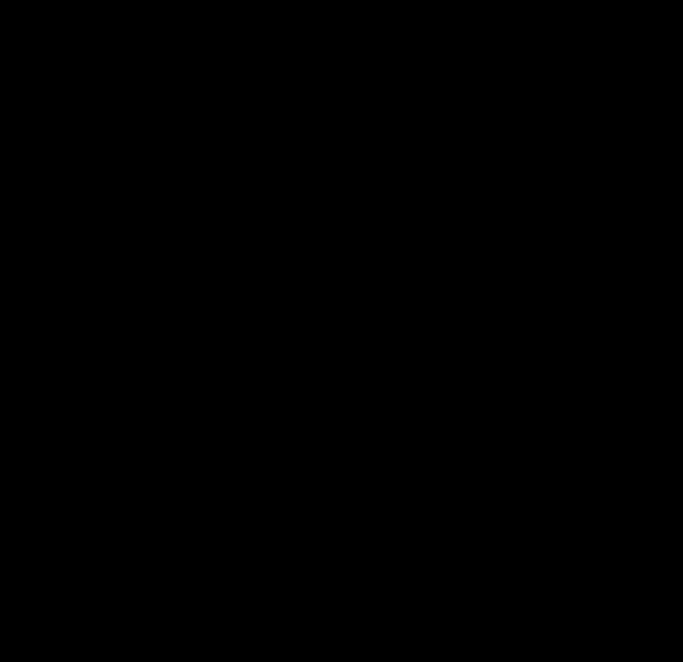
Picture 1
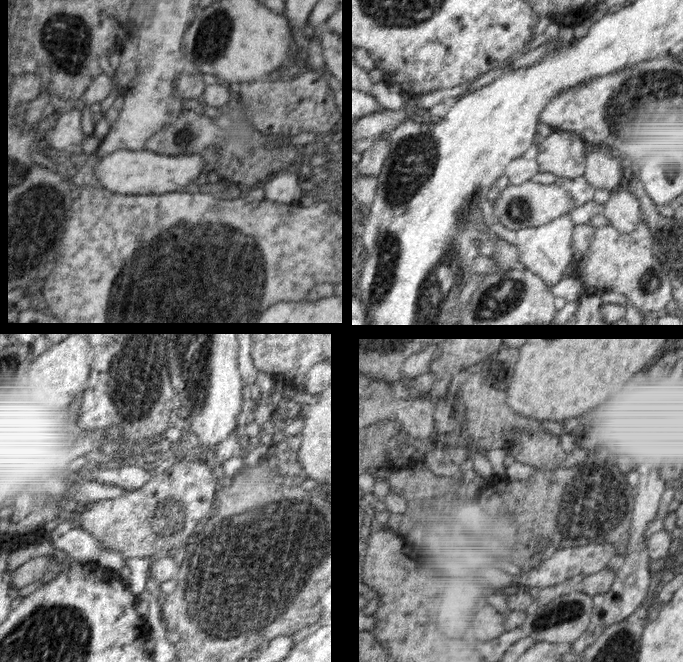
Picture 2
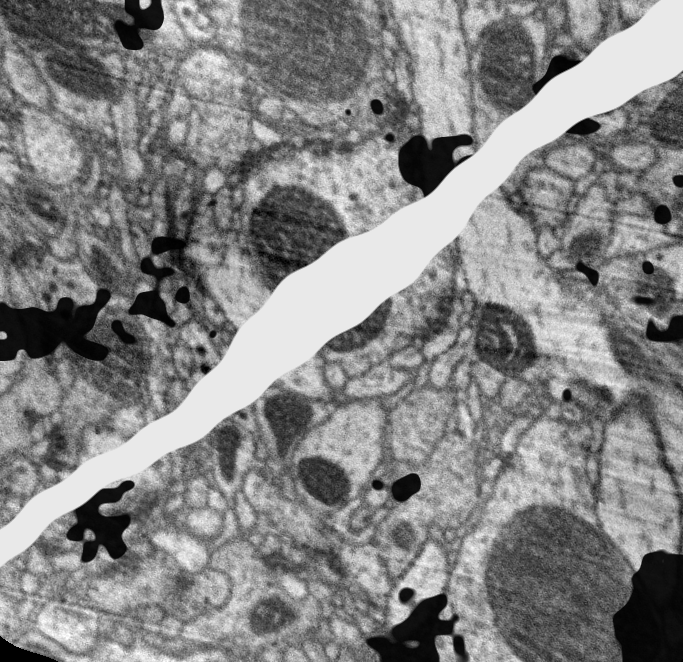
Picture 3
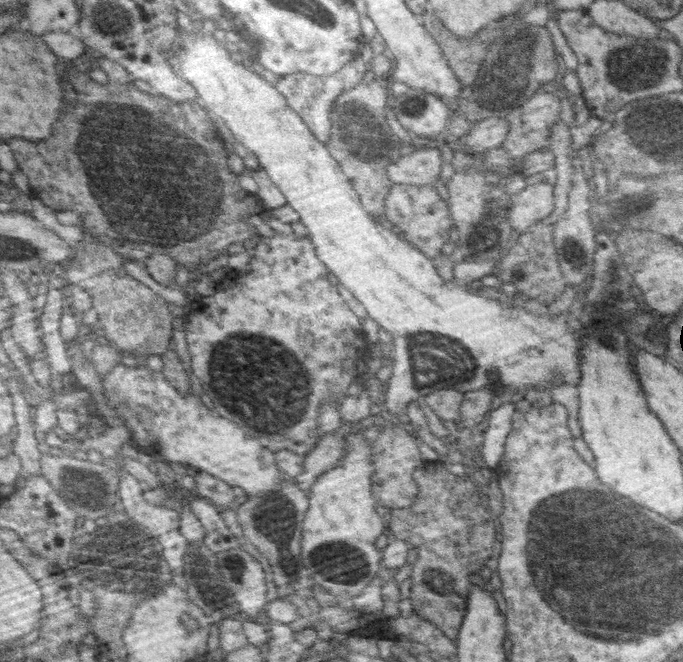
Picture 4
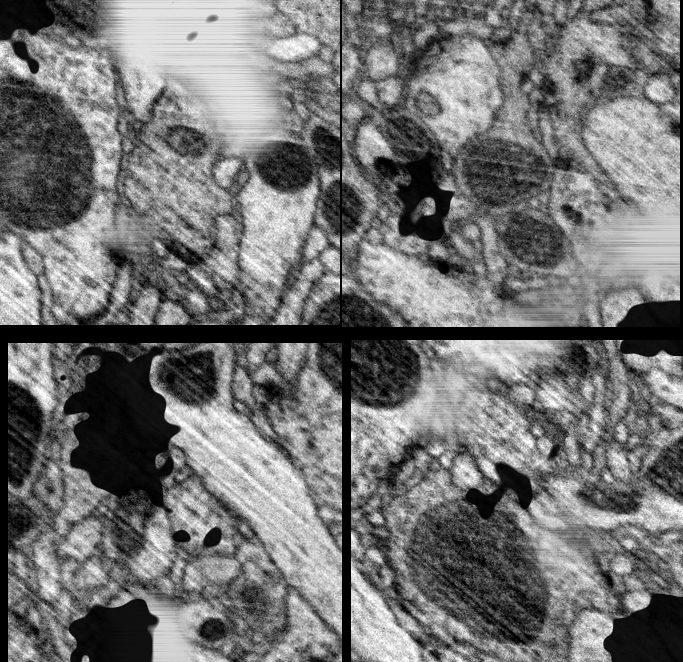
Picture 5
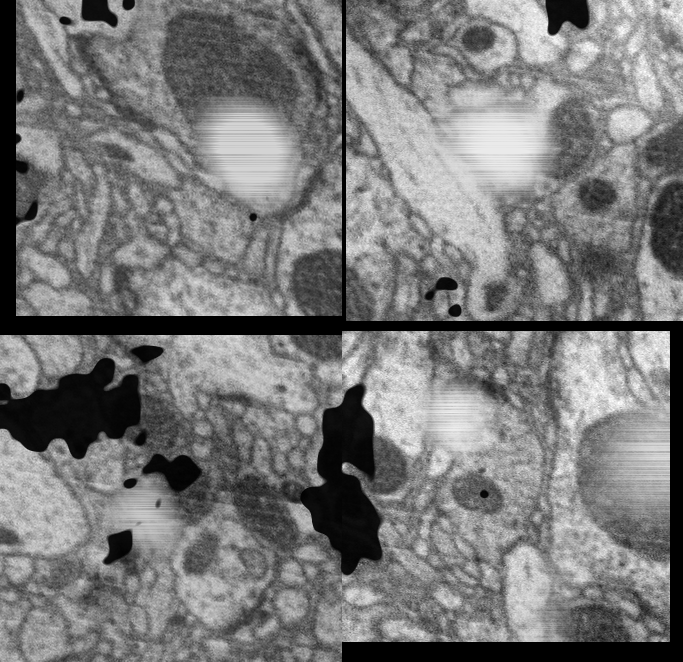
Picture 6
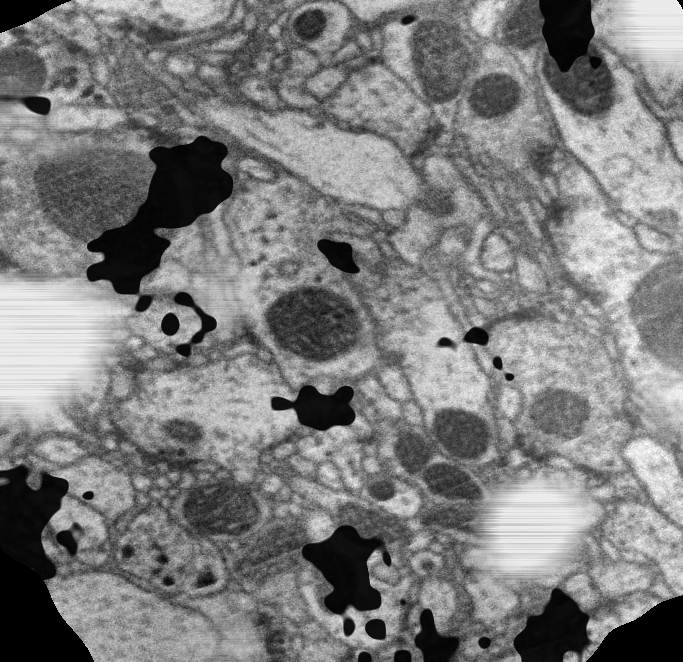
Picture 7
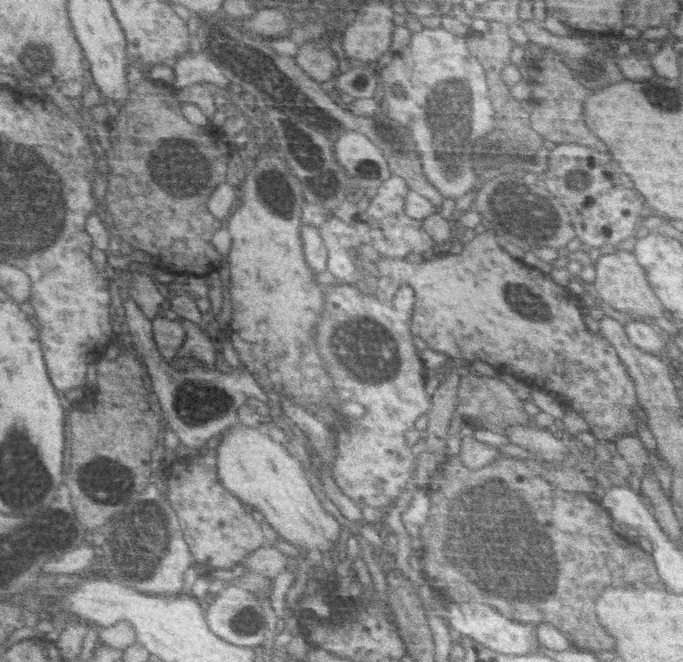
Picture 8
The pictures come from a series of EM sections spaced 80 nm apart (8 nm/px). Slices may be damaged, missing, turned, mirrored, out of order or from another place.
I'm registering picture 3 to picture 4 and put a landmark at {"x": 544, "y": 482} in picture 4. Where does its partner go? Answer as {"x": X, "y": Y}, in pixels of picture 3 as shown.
{"x": 544, "y": 492}

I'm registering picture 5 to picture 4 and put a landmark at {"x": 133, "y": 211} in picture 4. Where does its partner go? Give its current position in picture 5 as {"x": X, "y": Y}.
{"x": 491, "y": 533}

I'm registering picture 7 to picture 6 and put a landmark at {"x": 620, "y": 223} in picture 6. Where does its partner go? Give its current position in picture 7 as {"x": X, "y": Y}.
{"x": 527, "y": 106}

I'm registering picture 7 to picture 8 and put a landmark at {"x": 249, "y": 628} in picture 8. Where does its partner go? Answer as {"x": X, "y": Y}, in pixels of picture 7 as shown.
{"x": 303, "y": 22}

